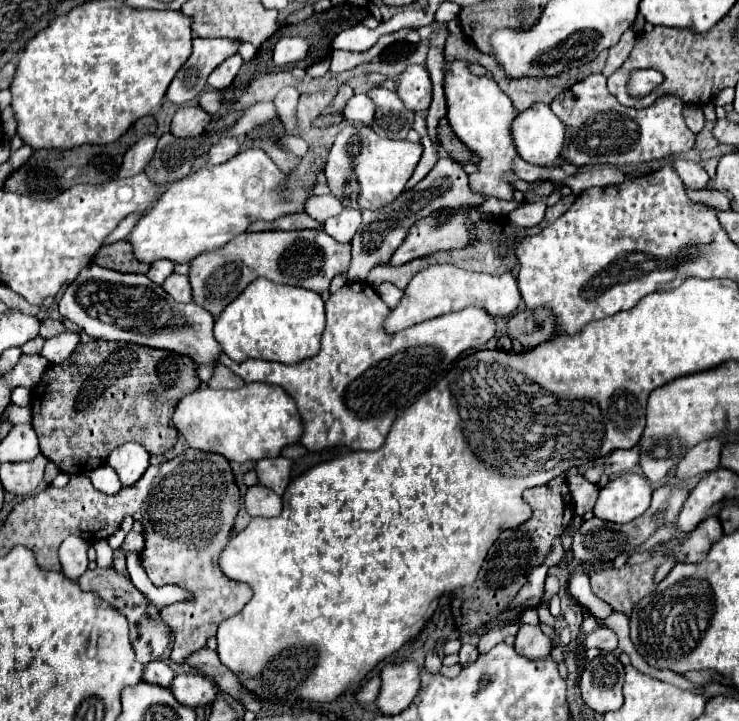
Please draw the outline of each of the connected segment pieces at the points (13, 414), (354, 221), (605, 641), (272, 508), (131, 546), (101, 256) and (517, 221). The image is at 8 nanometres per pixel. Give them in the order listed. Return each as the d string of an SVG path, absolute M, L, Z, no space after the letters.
M11 404L7 408L7 414L9 414L9 422L13 422L13 424L29 424L31 422L31 408L21 408L21 406Z
M345 208L339 216L333 216L325 222L325 232L337 242L351 242L353 234L361 224L361 212Z
M599 626L599 628L593 630L591 634L583 636L581 646L583 646L585 650L589 650L589 648L599 648L599 650L611 652L611 650L617 648L617 636L615 636L607 626Z
M257 484L247 490L245 506L251 516L277 516L283 510L283 498L273 490Z
M131 530L131 532L125 536L125 542L123 542L121 550L123 550L125 554L129 554L129 552L139 552L139 550L143 548L143 544L145 544L145 530Z
M125 240L109 244L109 246L103 246L95 254L93 262L99 264L99 266L105 266L109 270L117 270L117 272L135 272L135 274L147 274L149 272L147 264L135 260L133 250Z
M533 202L533 204L521 204L517 210L509 212L509 222L515 228L529 228L538 225L545 216L547 204L545 202Z

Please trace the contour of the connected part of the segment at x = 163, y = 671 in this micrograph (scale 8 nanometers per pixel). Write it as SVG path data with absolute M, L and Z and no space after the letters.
M161 660L149 662L145 666L145 672L143 672L143 680L145 682L157 684L157 686L163 686L163 688L169 688L171 682L173 682L173 678L175 678L173 670L165 662L161 662Z

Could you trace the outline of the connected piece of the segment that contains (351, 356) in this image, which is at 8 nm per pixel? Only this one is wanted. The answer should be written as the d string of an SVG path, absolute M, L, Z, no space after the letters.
M361 282L345 284L331 294L325 306L327 328L317 356L293 366L251 358L235 362L227 354L219 354L217 360L245 382L281 386L297 402L305 422L301 444L311 452L331 446L349 446L353 450L381 448L395 418L425 390L435 386L457 356L467 350L481 350L495 334L493 316L479 308L451 312L389 334L383 328L389 308L369 284Z

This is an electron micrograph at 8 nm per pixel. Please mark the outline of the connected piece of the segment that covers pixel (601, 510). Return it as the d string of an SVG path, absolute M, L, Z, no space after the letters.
M623 472L609 480L599 492L599 500L593 508L597 518L627 524L643 514L651 504L651 484L645 476L635 472Z

